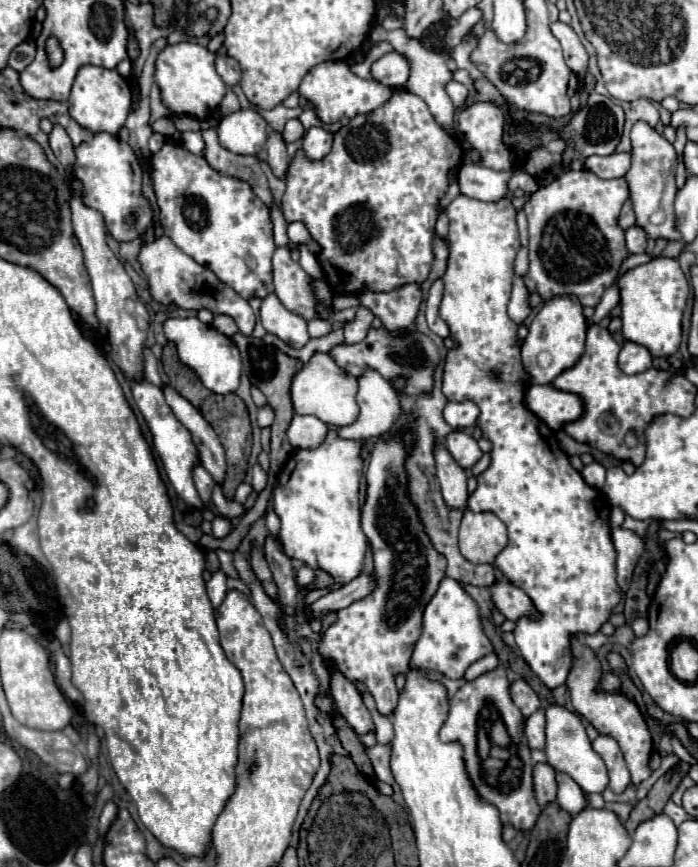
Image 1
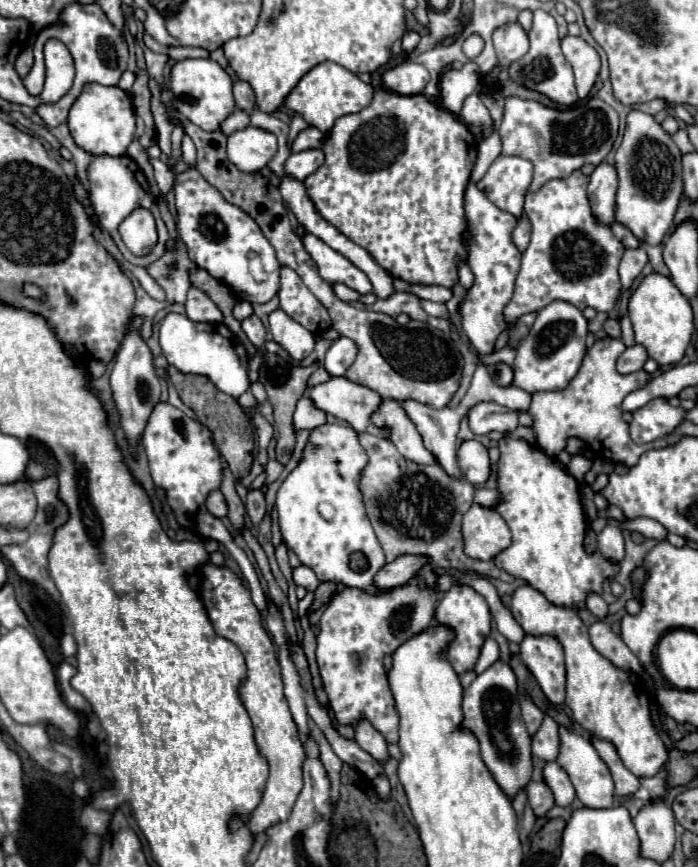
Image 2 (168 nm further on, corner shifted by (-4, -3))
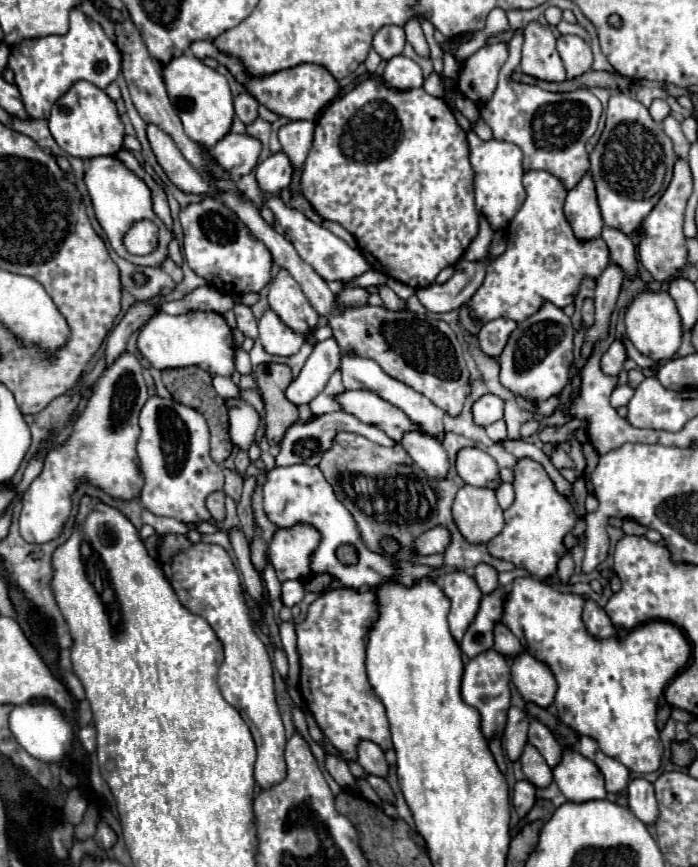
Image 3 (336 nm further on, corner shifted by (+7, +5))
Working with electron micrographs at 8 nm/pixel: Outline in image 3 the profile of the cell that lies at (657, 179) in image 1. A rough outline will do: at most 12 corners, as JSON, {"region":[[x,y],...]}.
{"region":[[612,95],[590,153],[604,223],[636,233],[668,189],[662,125]]}

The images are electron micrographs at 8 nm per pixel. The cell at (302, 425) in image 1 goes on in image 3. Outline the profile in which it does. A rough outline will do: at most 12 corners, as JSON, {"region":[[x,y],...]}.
{"region":[[334,337],[316,343],[288,401],[308,405],[340,367]]}

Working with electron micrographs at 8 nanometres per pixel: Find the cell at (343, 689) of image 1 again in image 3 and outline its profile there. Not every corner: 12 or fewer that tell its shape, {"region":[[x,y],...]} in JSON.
{"region":[[362,739],[358,763],[366,773],[386,777],[388,763],[380,745]]}

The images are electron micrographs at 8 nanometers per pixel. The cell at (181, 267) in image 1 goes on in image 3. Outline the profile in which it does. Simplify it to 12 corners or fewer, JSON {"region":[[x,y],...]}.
{"region":[[236,305],[238,329],[256,339],[258,327],[250,307]]}

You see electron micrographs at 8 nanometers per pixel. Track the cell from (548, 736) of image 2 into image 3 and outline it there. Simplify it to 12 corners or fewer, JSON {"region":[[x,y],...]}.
{"region":[[538,719],[530,723],[528,743],[550,767],[560,761],[560,743]]}

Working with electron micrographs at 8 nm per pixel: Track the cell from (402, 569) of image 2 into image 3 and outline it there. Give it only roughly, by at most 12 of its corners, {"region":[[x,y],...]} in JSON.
{"region":[[444,527],[414,541],[416,555],[442,553],[450,543]]}

